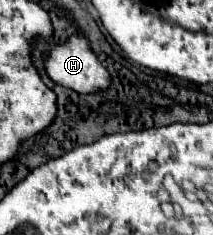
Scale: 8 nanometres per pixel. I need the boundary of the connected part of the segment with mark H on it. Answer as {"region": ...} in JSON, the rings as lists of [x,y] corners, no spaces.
{"region":[[[71,36],[63,46],[55,46],[49,54],[47,62],[47,74],[61,86],[73,88],[75,92],[97,92],[109,88],[109,72],[103,68],[103,64],[97,60],[97,56],[91,52],[89,42],[83,36]]]}

